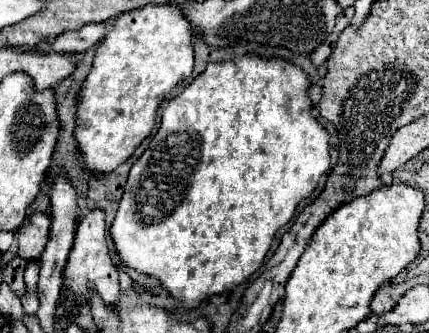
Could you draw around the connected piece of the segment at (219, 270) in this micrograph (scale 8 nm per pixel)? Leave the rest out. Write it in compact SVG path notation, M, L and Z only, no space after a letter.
M247 54L229 62L221 64L209 64L203 74L199 74L177 98L169 100L169 104L163 110L163 120L161 128L153 136L149 148L141 154L141 158L133 164L127 186L123 192L123 198L119 202L117 216L111 224L111 238L115 252L125 268L133 268L139 274L153 276L157 282L169 292L169 296L177 302L179 310L193 310L199 306L203 300L207 300L213 294L223 294L231 292L239 284L243 284L265 260L271 242L275 238L275 232L283 228L295 214L295 208L301 200L309 198L313 190L319 184L319 178L327 172L329 168L329 132L313 118L311 114L311 102L307 96L309 90L309 78L307 74L293 66L291 62L271 58L263 60L257 54Z

